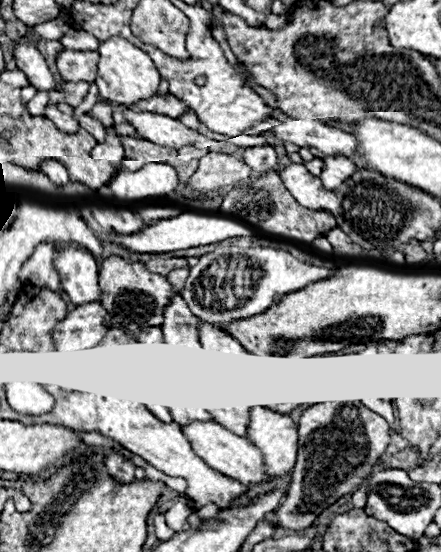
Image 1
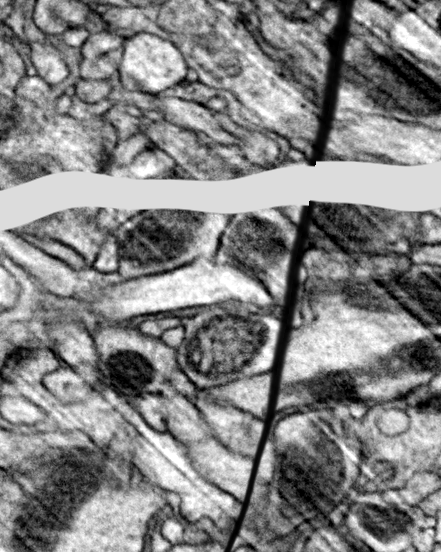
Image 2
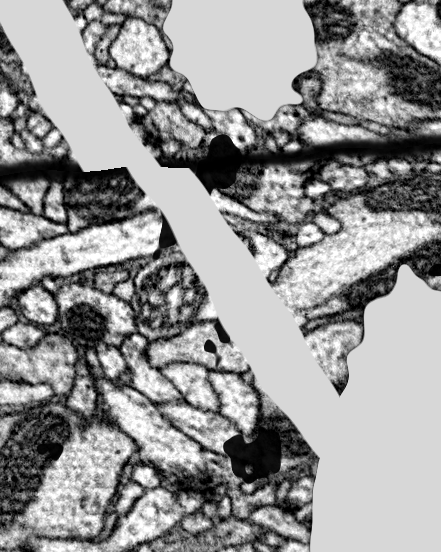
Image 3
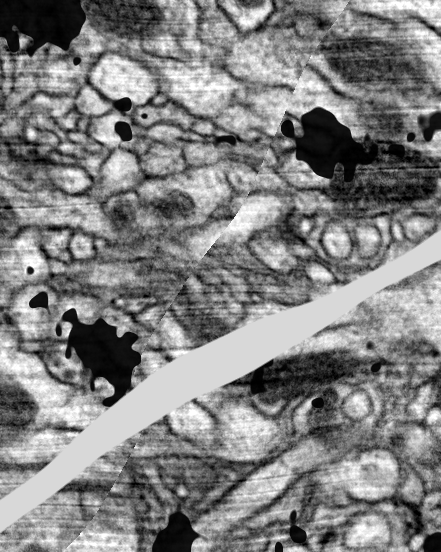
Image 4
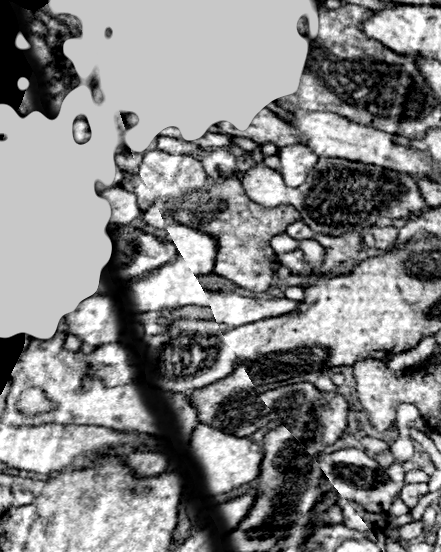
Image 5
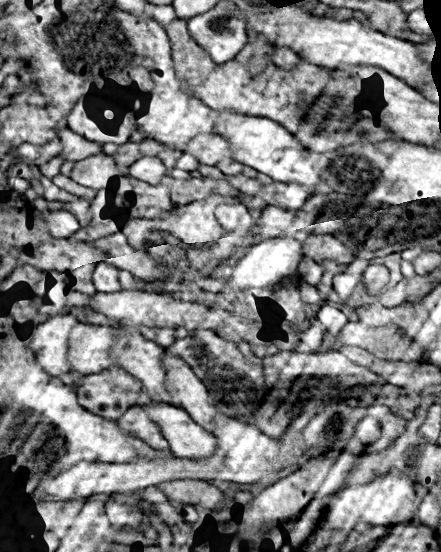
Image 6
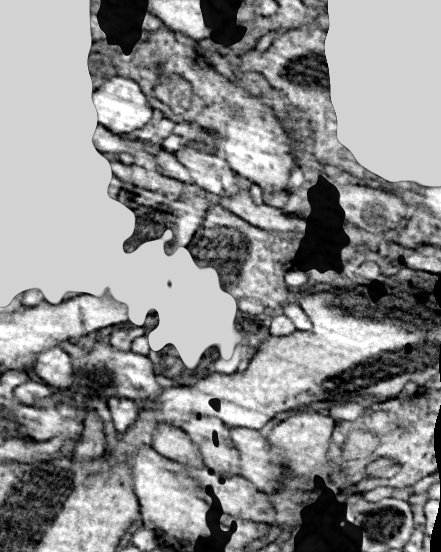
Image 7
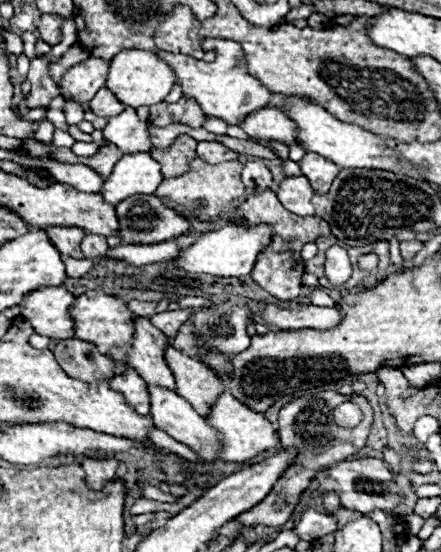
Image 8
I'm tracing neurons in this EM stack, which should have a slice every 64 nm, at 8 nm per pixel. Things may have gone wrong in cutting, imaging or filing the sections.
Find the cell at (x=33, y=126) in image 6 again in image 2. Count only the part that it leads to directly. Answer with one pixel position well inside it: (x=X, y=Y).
(x=100, y=70)

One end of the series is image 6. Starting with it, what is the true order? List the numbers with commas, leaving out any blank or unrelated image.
6, 4, 8, 5, 1, 2, 3, 7

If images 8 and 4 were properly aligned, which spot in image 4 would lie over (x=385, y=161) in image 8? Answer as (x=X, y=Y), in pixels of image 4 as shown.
(x=383, y=132)

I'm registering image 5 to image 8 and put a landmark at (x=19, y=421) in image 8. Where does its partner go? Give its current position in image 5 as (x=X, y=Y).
(x=44, y=431)

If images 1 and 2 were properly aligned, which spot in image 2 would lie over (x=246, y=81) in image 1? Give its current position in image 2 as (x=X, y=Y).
(x=282, y=73)

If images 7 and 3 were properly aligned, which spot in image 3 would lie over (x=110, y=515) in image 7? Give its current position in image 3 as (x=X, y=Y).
(x=108, y=456)

